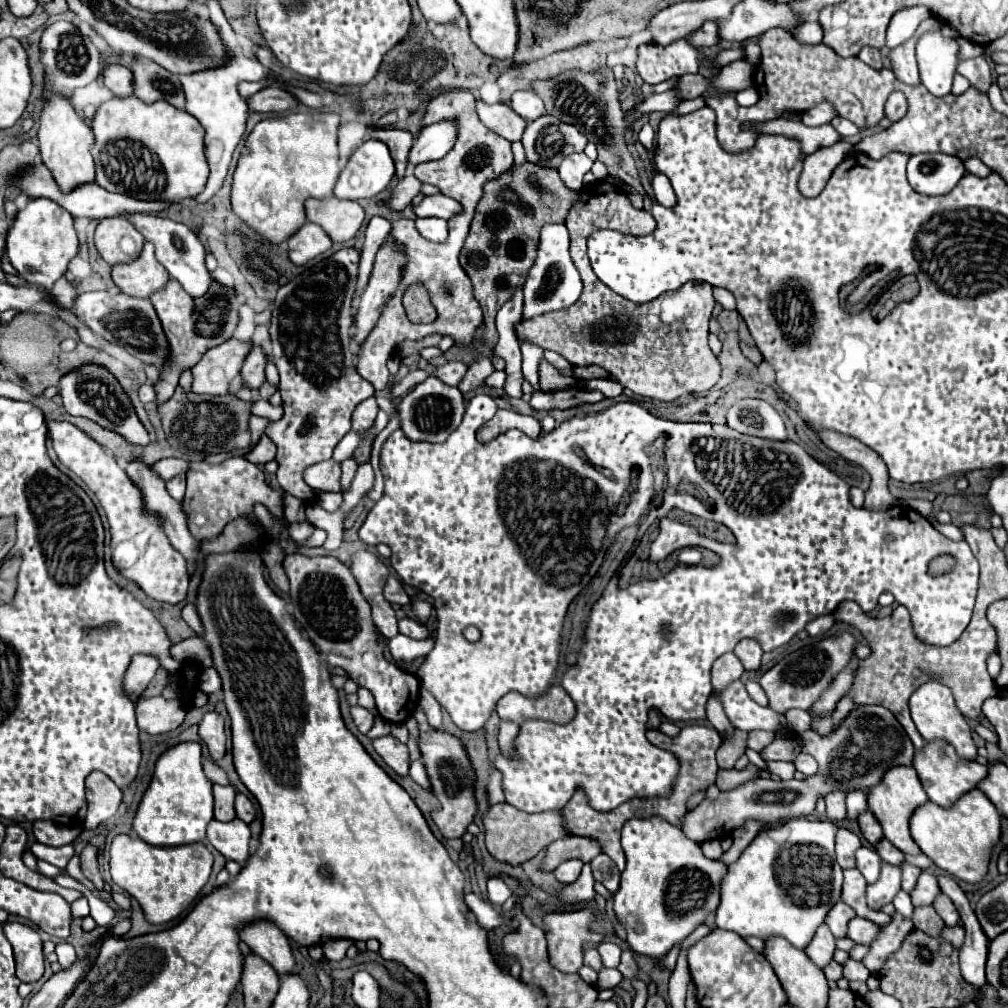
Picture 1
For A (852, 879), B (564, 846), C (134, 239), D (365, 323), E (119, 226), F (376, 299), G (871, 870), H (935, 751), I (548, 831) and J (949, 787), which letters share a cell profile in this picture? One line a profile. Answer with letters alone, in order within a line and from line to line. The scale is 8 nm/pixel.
A
B
C E
D F
G
H J
I

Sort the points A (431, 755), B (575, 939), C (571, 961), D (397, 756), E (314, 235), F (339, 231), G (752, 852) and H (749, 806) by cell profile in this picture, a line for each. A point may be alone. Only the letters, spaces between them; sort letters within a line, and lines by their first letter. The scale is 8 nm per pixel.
A
B C
D
E
F
G
H

